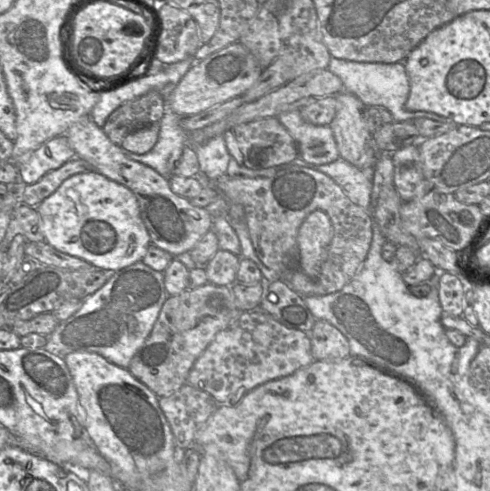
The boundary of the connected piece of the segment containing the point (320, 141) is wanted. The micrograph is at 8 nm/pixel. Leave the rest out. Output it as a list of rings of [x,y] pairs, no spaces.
[[[299,109],[283,112],[277,118],[294,139],[298,155],[303,160],[320,165],[331,163],[340,157],[329,125],[306,122]]]

